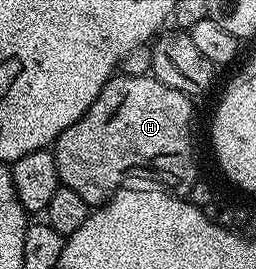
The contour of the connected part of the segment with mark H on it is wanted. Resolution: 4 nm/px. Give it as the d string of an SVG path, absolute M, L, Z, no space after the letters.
M116 73L105 88L101 88L97 100L89 104L87 111L55 139L53 153L60 183L73 188L73 192L77 192L89 208L98 208L111 199L116 190L124 185L123 177L130 170L148 170L156 174L168 191L189 192L200 177L195 167L195 150L191 147L191 102L188 95L161 84L151 74L129 76Z

